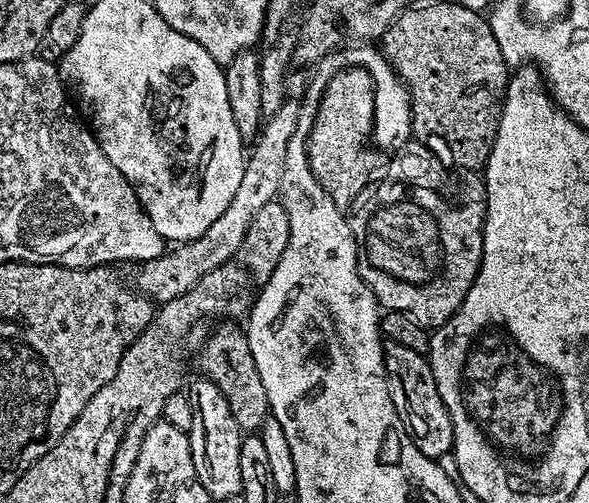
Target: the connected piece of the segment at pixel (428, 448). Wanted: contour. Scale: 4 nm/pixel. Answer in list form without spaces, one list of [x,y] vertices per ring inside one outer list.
[[[394,341],[388,342],[385,345],[385,378],[395,411],[401,414],[415,447],[428,457],[448,458],[453,452],[453,424],[443,399],[439,399],[439,387],[435,387],[435,375],[431,375],[428,356],[411,351],[411,347],[399,347]]]

